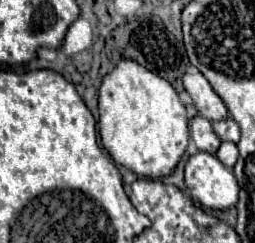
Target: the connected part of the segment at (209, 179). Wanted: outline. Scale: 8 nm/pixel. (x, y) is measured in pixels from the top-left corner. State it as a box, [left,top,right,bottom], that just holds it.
[186,153,238,211]

